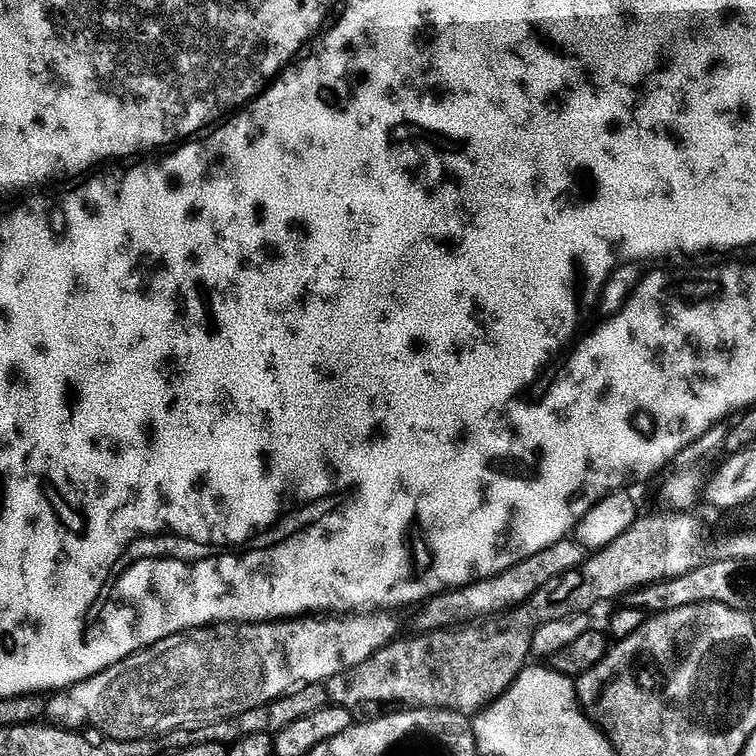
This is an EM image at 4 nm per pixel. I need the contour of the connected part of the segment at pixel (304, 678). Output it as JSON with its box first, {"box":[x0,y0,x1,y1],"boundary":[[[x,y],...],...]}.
{"box":[46,610,400,740],"boundary":[[[364,610],[359,614],[324,614],[319,618],[285,618],[251,624],[217,622],[207,628],[190,628],[135,652],[81,684],[57,691],[51,697],[53,700],[47,701],[46,716],[51,723],[61,727],[89,728],[115,740],[141,740],[147,736],[163,736],[176,729],[211,726],[216,721],[230,719],[251,708],[263,708],[273,700],[287,697],[297,686],[325,683],[366,662],[366,658],[379,648],[397,639],[400,624],[392,616],[384,610]]]}

